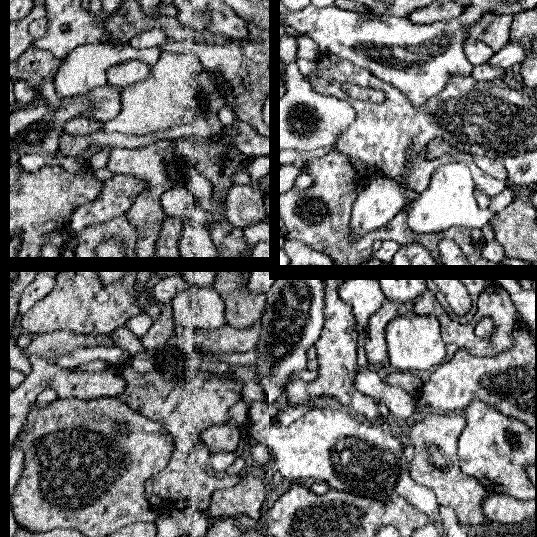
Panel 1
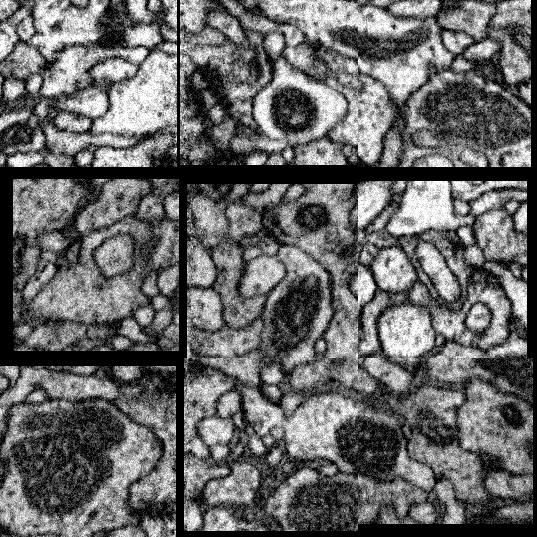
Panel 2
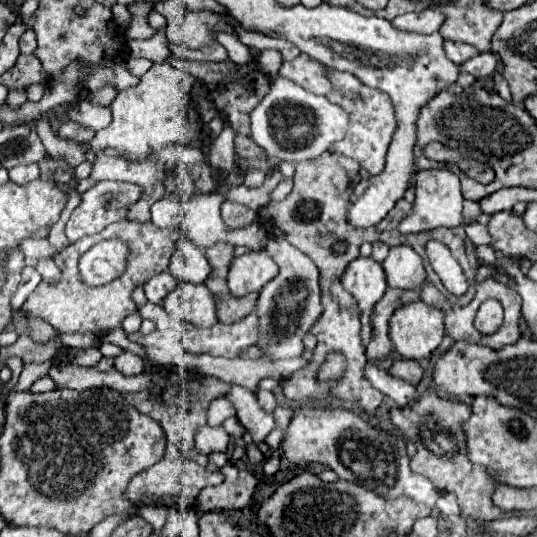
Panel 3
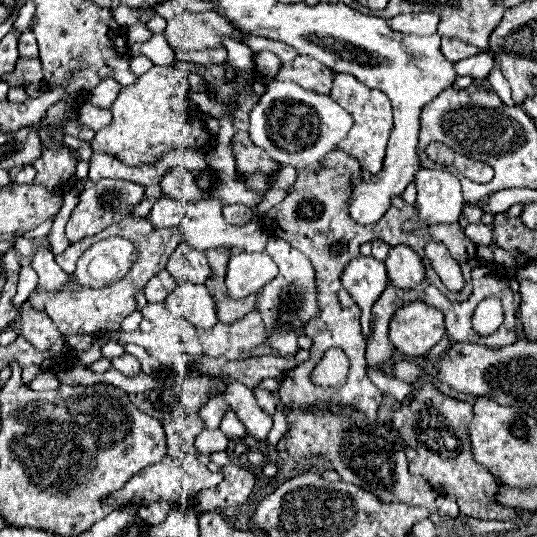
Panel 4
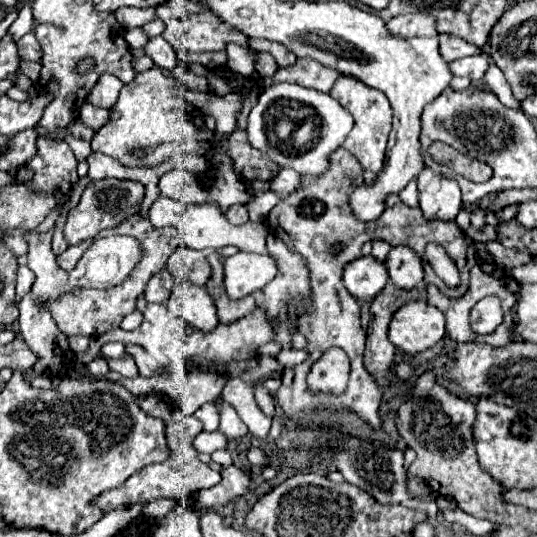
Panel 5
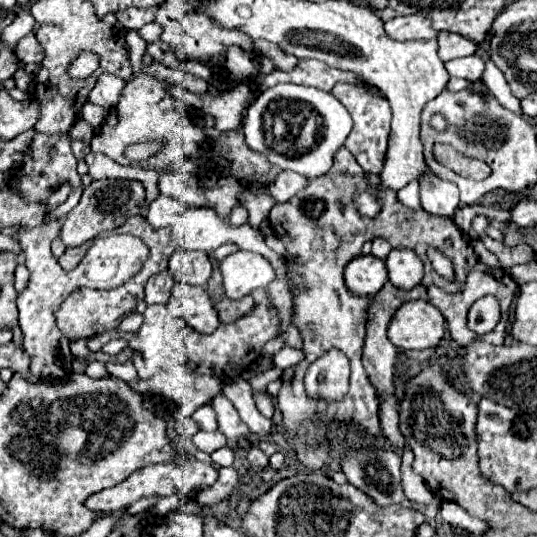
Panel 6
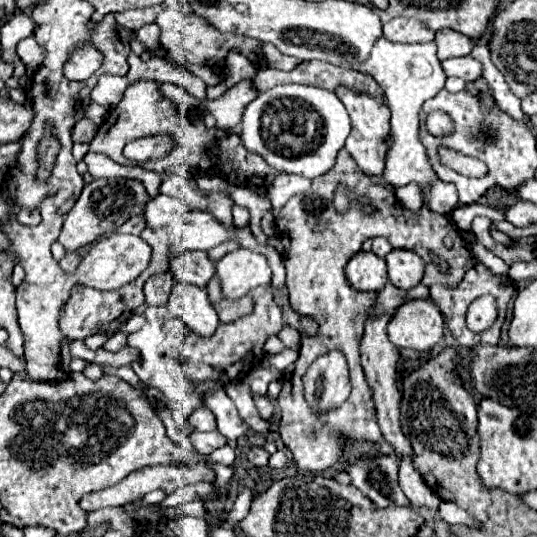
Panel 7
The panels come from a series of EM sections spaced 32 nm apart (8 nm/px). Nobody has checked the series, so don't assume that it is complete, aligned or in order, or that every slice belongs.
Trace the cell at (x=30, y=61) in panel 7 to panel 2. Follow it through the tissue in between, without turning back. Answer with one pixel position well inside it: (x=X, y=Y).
(x=26, y=30)

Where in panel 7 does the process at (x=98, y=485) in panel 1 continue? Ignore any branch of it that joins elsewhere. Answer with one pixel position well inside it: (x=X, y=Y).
(x=49, y=444)

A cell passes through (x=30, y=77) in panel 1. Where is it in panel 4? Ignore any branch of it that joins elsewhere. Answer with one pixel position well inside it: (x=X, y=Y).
(x=27, y=71)

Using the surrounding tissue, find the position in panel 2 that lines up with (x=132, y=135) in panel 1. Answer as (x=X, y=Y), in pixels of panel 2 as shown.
(x=121, y=135)

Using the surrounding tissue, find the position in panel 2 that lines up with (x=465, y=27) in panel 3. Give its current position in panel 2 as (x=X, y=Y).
(x=458, y=15)

